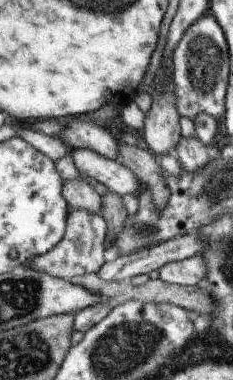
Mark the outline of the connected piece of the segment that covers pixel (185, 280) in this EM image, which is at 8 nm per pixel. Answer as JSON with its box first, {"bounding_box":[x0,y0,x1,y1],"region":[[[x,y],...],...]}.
{"bounding_box":[158,255,205,286],"region":[[[201,255],[188,257],[183,261],[165,263],[158,269],[159,279],[166,284],[195,286],[205,275],[205,261]]]}

